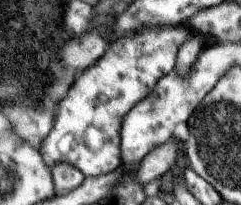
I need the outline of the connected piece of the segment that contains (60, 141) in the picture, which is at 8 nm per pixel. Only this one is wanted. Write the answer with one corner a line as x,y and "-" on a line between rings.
167,25
167,27
143,27
127,37
121,37
121,41
111,41
104,51
105,55
95,61
95,65
87,67
69,87
63,101
59,101
57,111
52,123
51,131
41,142
39,153
45,165
51,168
59,161
69,163
74,168
82,171
84,177
99,177
107,175
120,167
120,131
121,122
127,112
145,99
145,95
155,87
155,84
166,73
174,69
174,61
177,50
183,45
192,32
189,27
182,25

